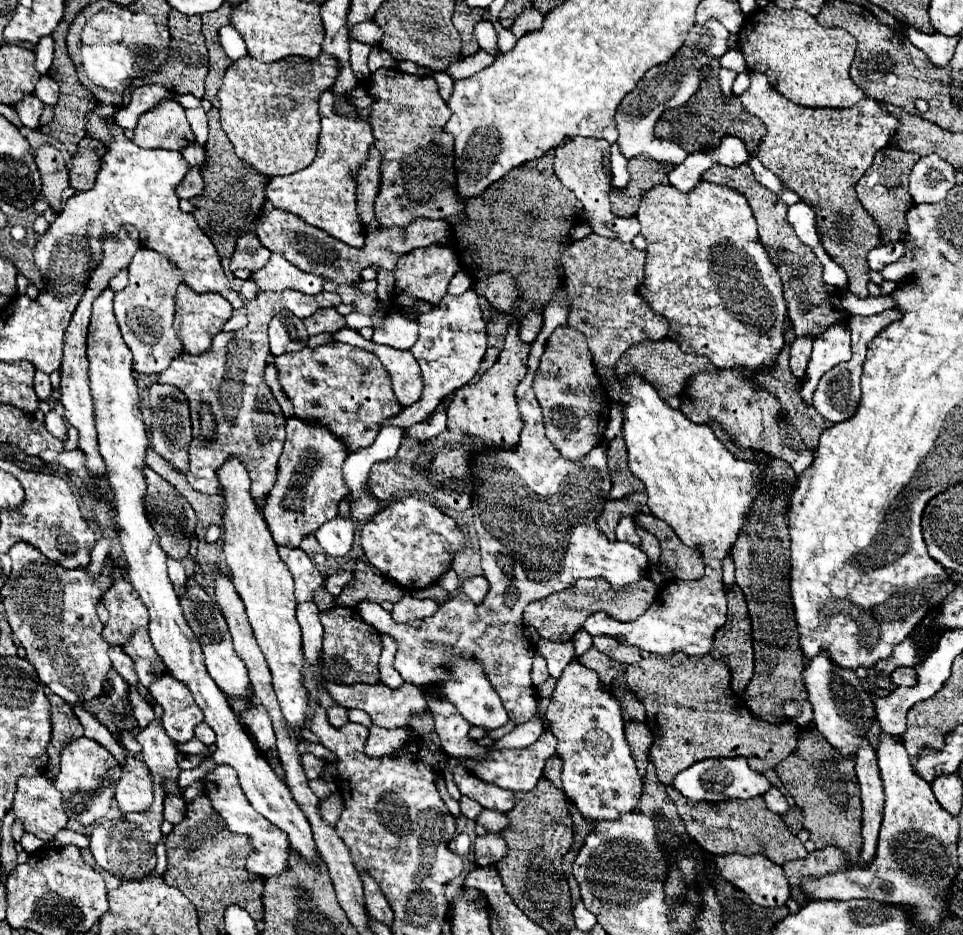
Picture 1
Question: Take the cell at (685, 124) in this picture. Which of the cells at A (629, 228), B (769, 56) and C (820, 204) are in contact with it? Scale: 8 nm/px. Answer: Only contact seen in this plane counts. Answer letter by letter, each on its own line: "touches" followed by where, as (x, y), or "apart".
A: apart
B: apart
C: touches (758, 118)

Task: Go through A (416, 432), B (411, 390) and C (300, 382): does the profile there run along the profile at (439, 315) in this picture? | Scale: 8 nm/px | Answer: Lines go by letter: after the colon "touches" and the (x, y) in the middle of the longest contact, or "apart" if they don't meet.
A: touches (428, 417)
B: touches (421, 377)
C: touches (394, 415)

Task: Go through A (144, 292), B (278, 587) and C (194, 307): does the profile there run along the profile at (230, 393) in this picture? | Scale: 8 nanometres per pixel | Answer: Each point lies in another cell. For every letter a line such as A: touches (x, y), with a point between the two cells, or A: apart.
A: touches (171, 362)
B: touches (245, 467)
C: touches (206, 349)

